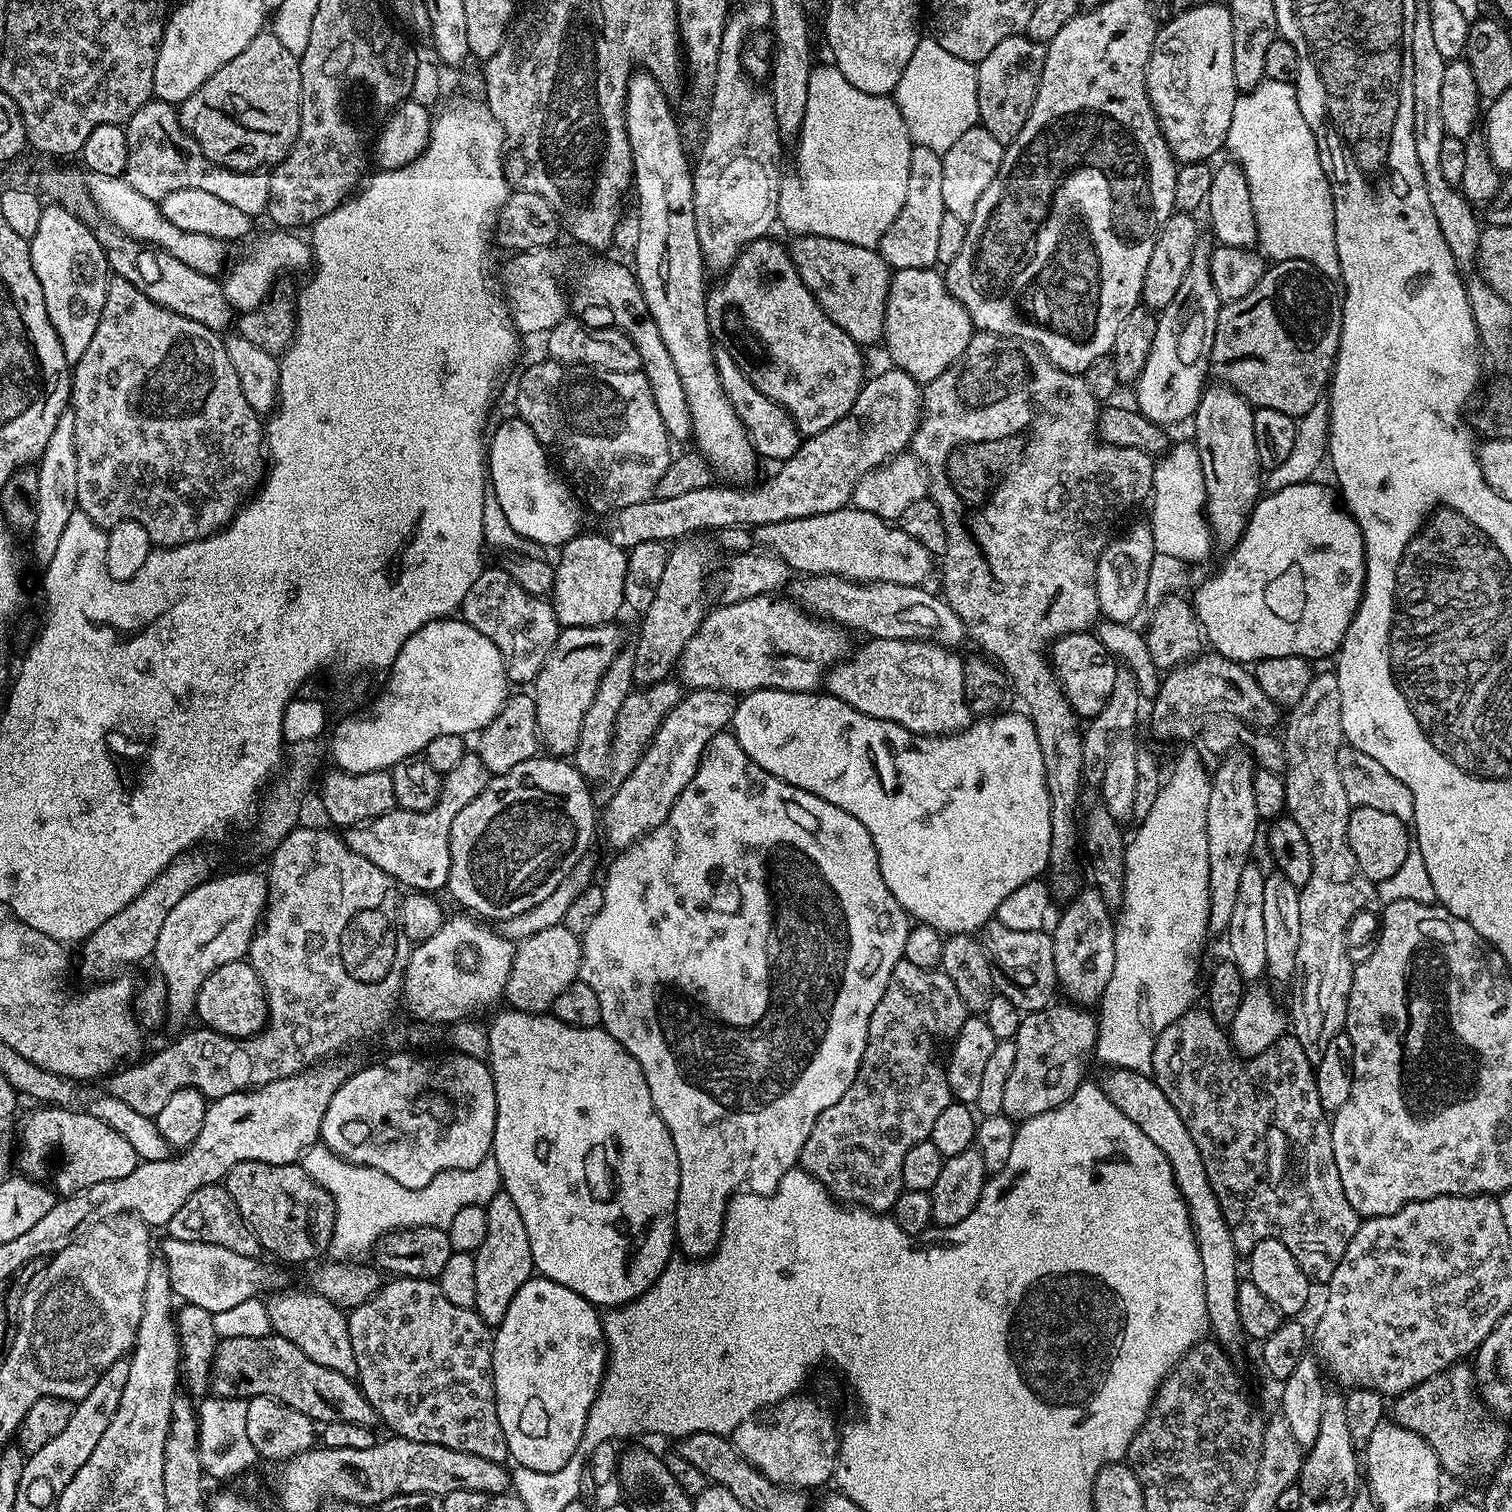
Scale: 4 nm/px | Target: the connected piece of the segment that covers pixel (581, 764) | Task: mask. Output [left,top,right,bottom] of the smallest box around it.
[574,651,634,782]

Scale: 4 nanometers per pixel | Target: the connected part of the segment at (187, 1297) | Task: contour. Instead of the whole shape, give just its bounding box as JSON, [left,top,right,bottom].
[162,1238,285,1314]

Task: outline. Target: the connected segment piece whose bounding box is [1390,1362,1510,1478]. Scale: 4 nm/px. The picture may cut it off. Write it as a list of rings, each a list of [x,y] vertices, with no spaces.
[[[1464,1362],[1454,1364],[1445,1372],[1434,1374],[1430,1378],[1426,1378],[1426,1382],[1406,1390],[1402,1395],[1395,1397],[1393,1404],[1396,1405],[1393,1408],[1391,1405],[1390,1412],[1395,1423],[1402,1425],[1406,1430],[1414,1430],[1414,1434],[1421,1436],[1431,1446],[1434,1454],[1438,1454],[1441,1469],[1447,1475],[1449,1472],[1452,1476],[1484,1476],[1483,1478],[1488,1478],[1500,1465],[1505,1454],[1510,1451],[1508,1428],[1504,1425],[1507,1423],[1503,1419],[1497,1418],[1484,1407],[1478,1395],[1475,1371],[1469,1365],[1467,1368],[1466,1365],[1467,1363]]]

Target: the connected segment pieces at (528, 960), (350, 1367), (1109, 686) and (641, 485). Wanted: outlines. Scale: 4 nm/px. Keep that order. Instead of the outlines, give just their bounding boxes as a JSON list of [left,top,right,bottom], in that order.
[[504,924,582,1013],[266,1287,358,1377],[1051,630,1118,718],[516,358,674,514]]

